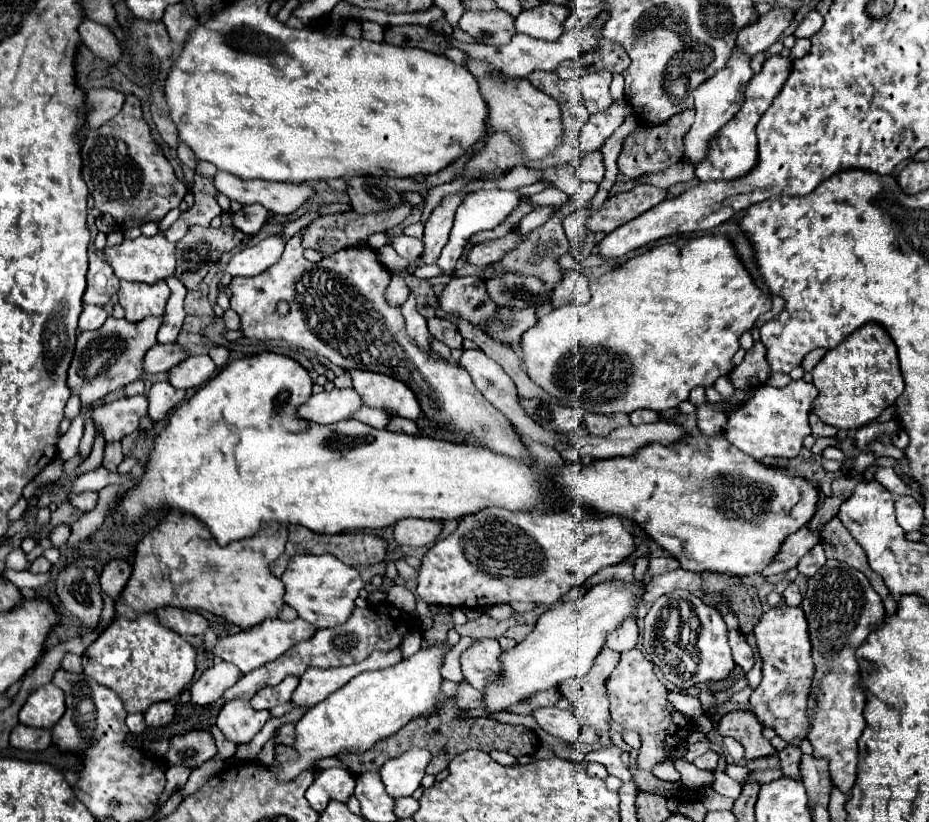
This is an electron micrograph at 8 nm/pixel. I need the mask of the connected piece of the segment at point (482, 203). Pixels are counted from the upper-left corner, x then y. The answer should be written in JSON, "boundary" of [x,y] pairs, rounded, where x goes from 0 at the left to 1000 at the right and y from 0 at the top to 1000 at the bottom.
{"boundary":[[[579,220],[579,223],[575,223],[571,227],[562,227],[558,232],[540,232],[540,230],[527,230],[525,232],[525,230],[519,230],[519,232],[502,237],[497,242],[497,247],[493,249],[493,254],[491,254],[491,264],[489,264],[489,276],[487,276],[487,283],[484,283],[484,293],[482,293],[480,303],[476,303],[476,310],[471,313],[471,325],[474,325],[476,335],[482,335],[482,337],[489,335],[489,325],[491,325],[489,320],[495,315],[499,298],[504,296],[504,291],[510,283],[523,281],[523,279],[532,279],[534,274],[538,274],[549,262],[549,257],[560,247],[562,240],[571,240],[571,237],[588,230],[590,225],[592,223],[588,223],[588,220]]]}

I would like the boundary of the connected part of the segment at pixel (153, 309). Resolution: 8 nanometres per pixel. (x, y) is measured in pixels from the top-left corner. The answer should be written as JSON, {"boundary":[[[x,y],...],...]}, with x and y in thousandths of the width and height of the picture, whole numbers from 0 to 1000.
{"boundary":[[[129,342],[129,352],[127,352],[127,366],[136,378],[136,388],[140,393],[153,391],[161,383],[174,386],[181,361],[183,361],[183,352],[177,342],[170,342],[166,347]]]}

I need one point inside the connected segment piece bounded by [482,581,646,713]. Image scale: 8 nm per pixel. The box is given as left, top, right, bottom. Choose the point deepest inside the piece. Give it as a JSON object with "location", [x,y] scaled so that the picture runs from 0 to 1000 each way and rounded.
{"location":[609,777]}

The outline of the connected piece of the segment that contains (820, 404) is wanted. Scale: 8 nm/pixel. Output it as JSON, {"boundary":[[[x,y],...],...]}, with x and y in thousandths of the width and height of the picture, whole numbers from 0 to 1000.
{"boundary":[[[943,393],[928,395],[902,422],[893,425],[876,446],[874,456],[881,483],[876,485],[872,500],[881,505],[885,515],[900,522],[926,522],[932,515],[939,515],[954,495],[962,493],[962,488],[973,476],[964,420]]]}

